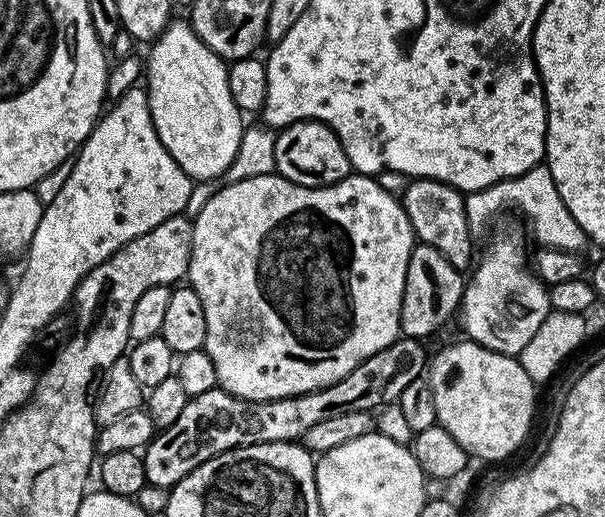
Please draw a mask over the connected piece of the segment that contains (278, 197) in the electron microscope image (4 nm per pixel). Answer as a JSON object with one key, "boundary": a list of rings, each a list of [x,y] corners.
{"boundary":[[[278,174],[245,178],[216,187],[205,206],[194,216],[193,246],[186,279],[197,298],[201,298],[205,310],[205,351],[215,363],[218,387],[242,400],[280,400],[317,392],[333,386],[333,382],[345,378],[349,370],[357,370],[365,358],[373,358],[377,350],[385,350],[385,346],[400,339],[399,315],[405,290],[405,270],[417,241],[402,203],[396,197],[394,200],[375,180],[378,179],[367,174],[352,174],[324,188],[310,188],[289,182]]]}

